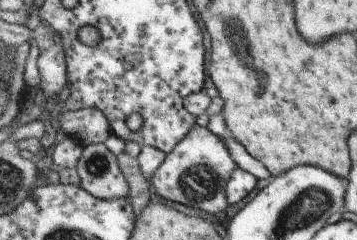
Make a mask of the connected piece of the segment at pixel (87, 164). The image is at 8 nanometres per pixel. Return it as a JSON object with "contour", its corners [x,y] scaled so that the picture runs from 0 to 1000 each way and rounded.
{"contour":[[[294,596],[241,608],[218,688],[227,771],[291,833],[361,825],[367,767],[322,646]]]}

